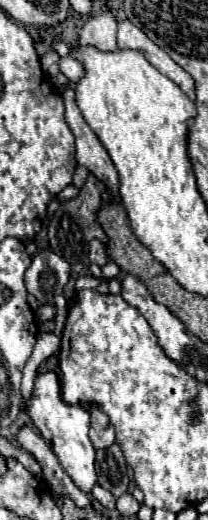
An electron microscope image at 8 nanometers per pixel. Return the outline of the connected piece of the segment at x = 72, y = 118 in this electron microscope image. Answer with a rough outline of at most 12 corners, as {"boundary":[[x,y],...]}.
{"boundary":[[75,90],[59,92],[75,136],[77,162],[101,178],[119,202],[117,170],[83,120]]}

